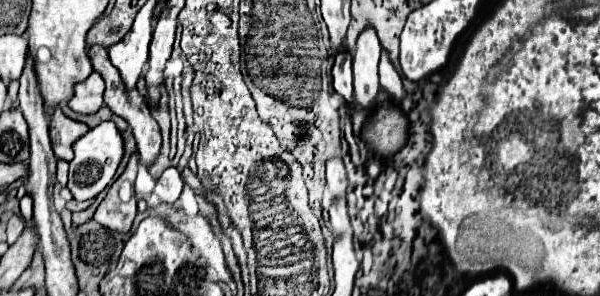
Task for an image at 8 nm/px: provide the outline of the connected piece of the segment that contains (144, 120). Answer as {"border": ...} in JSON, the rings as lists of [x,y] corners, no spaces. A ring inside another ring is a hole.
{"border":[[[92,46],[92,48],[90,48],[90,60],[92,60],[94,72],[98,72],[98,74],[104,78],[104,82],[106,82],[104,104],[106,104],[116,116],[124,118],[124,120],[130,124],[130,128],[132,128],[132,132],[134,132],[134,138],[136,138],[136,144],[138,144],[140,162],[142,162],[144,166],[152,164],[154,158],[156,158],[158,152],[160,152],[160,142],[162,142],[162,138],[160,138],[160,128],[158,128],[156,120],[152,118],[146,100],[138,94],[138,90],[130,90],[130,94],[128,94],[128,90],[126,90],[126,86],[124,86],[124,82],[122,82],[122,78],[120,78],[120,72],[116,70],[116,66],[114,66],[114,64],[110,62],[110,58],[108,58],[108,50],[106,50],[106,48],[102,48],[102,46]]]}

